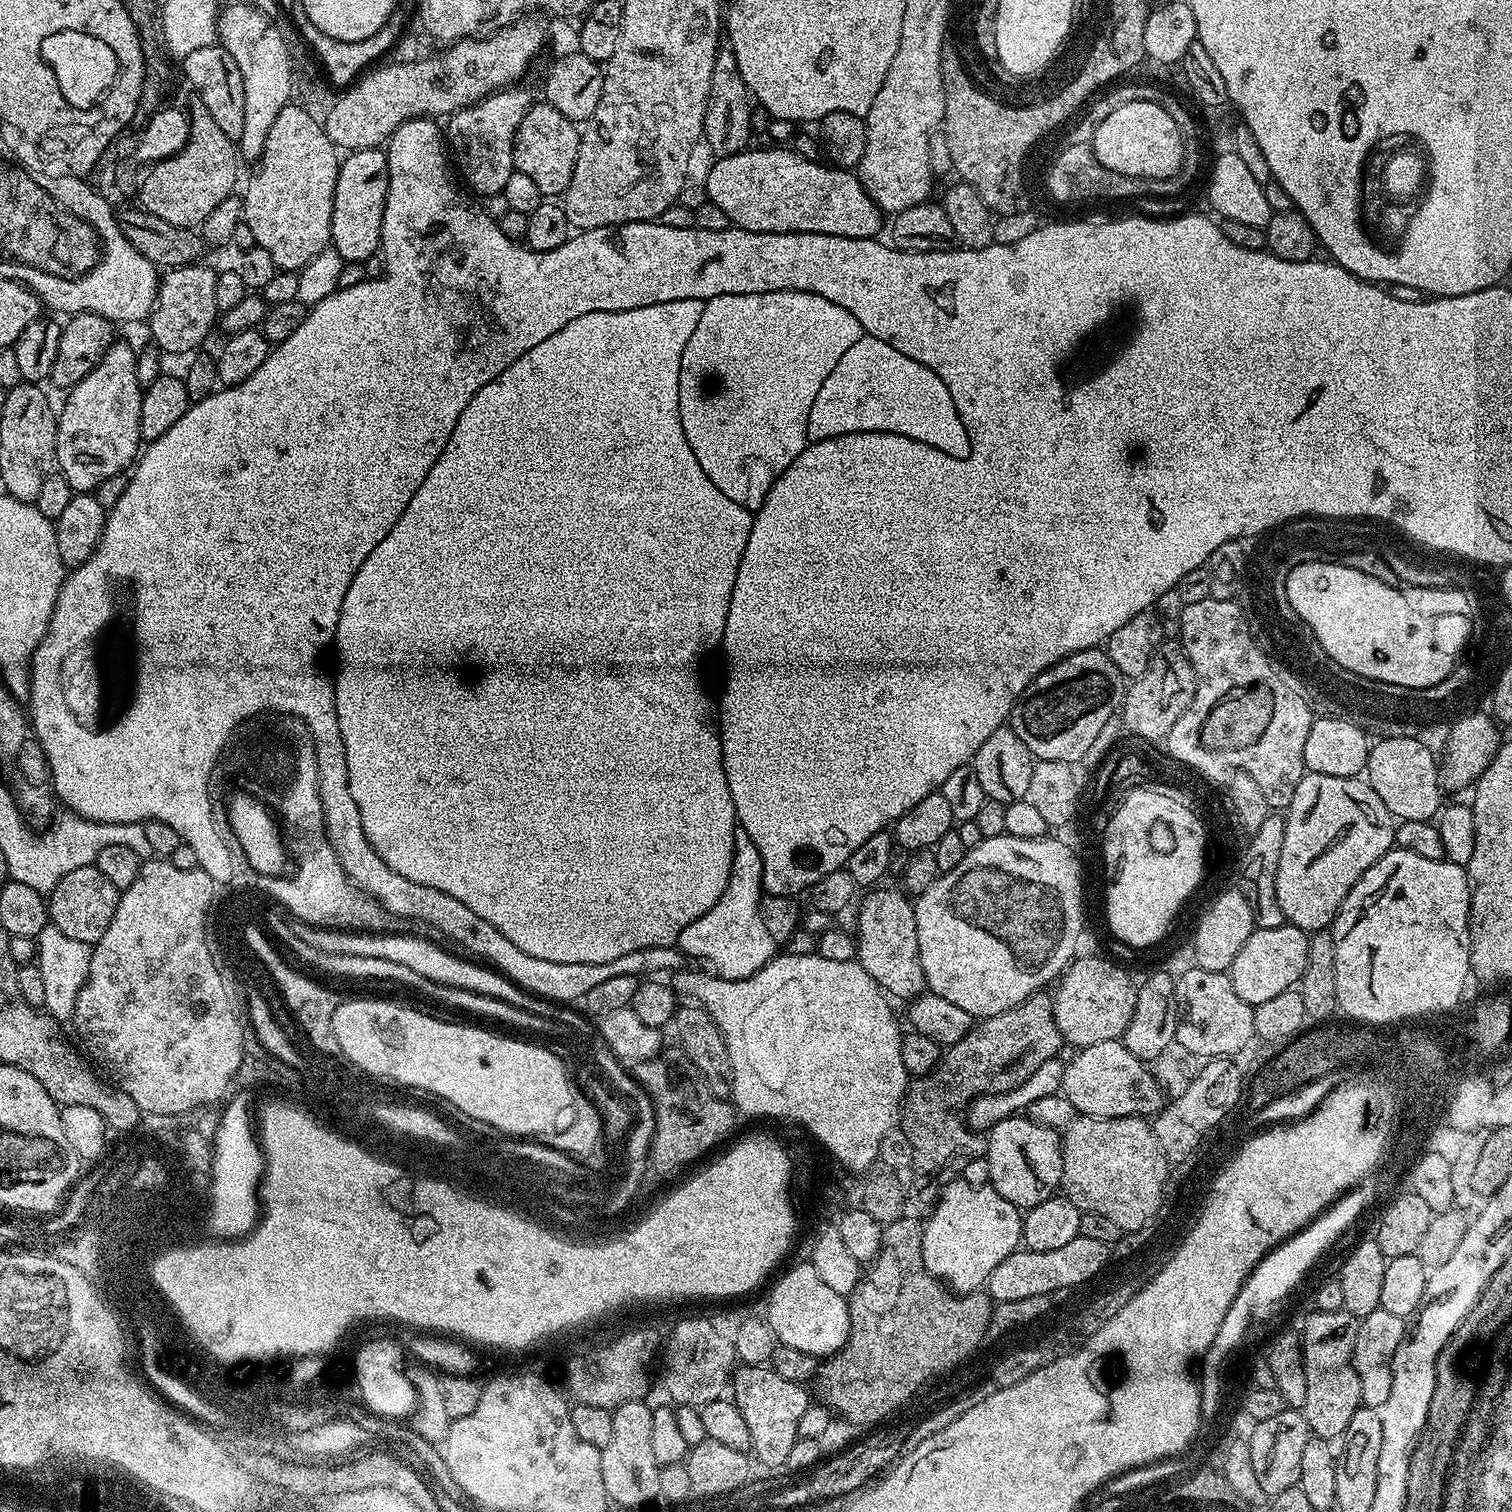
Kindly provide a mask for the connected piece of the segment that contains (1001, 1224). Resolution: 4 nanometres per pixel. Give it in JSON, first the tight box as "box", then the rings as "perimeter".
{"box":[920,1178,1024,1293],"perimeter":[[[957,1178],[944,1187],[932,1210],[932,1217],[923,1221],[920,1234],[922,1262],[926,1271],[943,1280],[953,1293],[983,1289],[994,1266],[1021,1247],[1020,1231],[1024,1225],[1021,1209],[1006,1202],[990,1186],[983,1188]]]}

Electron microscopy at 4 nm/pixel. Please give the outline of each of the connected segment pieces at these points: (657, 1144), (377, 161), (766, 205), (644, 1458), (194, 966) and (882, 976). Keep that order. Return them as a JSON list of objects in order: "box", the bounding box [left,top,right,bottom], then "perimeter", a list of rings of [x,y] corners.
[{"box":[634,1052,734,1176],"perimeter":[[[661,1052],[654,1058],[635,1065],[634,1077],[652,1101],[656,1119],[651,1144],[647,1151],[647,1167],[660,1176],[672,1176],[687,1164],[704,1156],[734,1124],[727,1109],[714,1107],[707,1089],[700,1084],[687,1061],[676,1052]]]},{"box":[332,147,388,262],"perimeter":[[[383,147],[357,148],[341,159],[338,182],[334,186],[332,243],[344,261],[363,262],[381,251],[382,226],[388,197],[388,154]]]},{"box":[703,146,881,240],"perimeter":[[[752,146],[732,156],[719,157],[715,162],[717,164],[709,170],[708,180],[703,181],[703,186],[709,201],[725,212],[729,225],[744,228],[747,232],[813,232],[855,240],[870,240],[881,235],[880,207],[872,201],[870,194],[866,194],[855,171],[829,166],[820,160],[807,160],[788,146]]]},{"box":[600,1400,662,1508],"perimeter":[[[634,1400],[618,1406],[612,1412],[612,1417],[614,1418],[614,1438],[610,1438],[610,1443],[600,1449],[602,1482],[606,1482],[606,1494],[613,1505],[621,1504],[624,1508],[640,1508],[661,1495],[659,1478],[662,1466],[654,1458],[652,1409],[641,1401]]]},{"box":[70,858,246,1117],"perimeter":[[[153,858],[143,861],[138,870],[138,878],[134,878],[134,882],[130,882],[130,886],[121,891],[120,901],[114,910],[114,918],[110,918],[110,926],[106,926],[106,934],[102,934],[100,941],[92,948],[88,977],[78,994],[78,1002],[74,1006],[70,1024],[71,1027],[76,1027],[76,1032],[80,1035],[81,1042],[84,1043],[83,1051],[90,1057],[91,1063],[115,1087],[130,1098],[134,1098],[134,1102],[144,1114],[153,1112],[156,1116],[181,1115],[180,1117],[183,1117],[194,1111],[195,1108],[215,1105],[215,1100],[222,1099],[221,1101],[223,1101],[225,1099],[224,1091],[230,1086],[233,1087],[236,1074],[245,1063],[246,1008],[242,1003],[242,996],[240,1000],[239,994],[235,992],[237,989],[233,985],[220,984],[220,976],[216,976],[216,968],[212,968],[212,960],[208,960],[208,952],[204,952],[204,940],[200,940],[201,920],[204,917],[205,905],[208,905],[211,891],[215,887],[215,879],[199,866],[194,870],[178,870],[168,858]]]},{"box":[854,890,926,1002],"perimeter":[[[872,890],[867,893],[868,896],[864,900],[864,905],[860,908],[860,917],[856,920],[856,930],[854,929],[854,937],[856,942],[856,955],[858,957],[858,962],[866,970],[866,974],[870,974],[870,978],[874,978],[874,982],[879,988],[884,989],[885,993],[889,997],[904,1000],[903,1002],[911,1002],[918,996],[925,995],[926,985],[924,982],[924,971],[922,970],[922,962],[920,961],[920,955],[918,954],[918,926],[916,925],[916,909],[914,907],[913,901],[909,899],[903,891],[897,890],[897,892],[876,892],[880,890]]]}]

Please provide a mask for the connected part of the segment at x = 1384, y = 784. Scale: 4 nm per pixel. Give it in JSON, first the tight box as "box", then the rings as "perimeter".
{"box":[1366,736,1442,821],"perimeter":[[[1404,736],[1377,739],[1368,750],[1366,779],[1374,794],[1382,798],[1382,806],[1386,806],[1397,821],[1432,820],[1441,811],[1442,788],[1436,783],[1431,755],[1424,751],[1420,740]]]}

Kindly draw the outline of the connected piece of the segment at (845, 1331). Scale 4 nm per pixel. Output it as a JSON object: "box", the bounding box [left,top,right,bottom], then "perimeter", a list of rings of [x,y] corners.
{"box":[766,1262,850,1358],"perimeter":[[[811,1262],[796,1264],[773,1286],[768,1296],[766,1324],[780,1344],[802,1350],[802,1354],[827,1358],[844,1345],[850,1334],[848,1300],[834,1294],[834,1290],[818,1278],[818,1270],[814,1270]]]}

